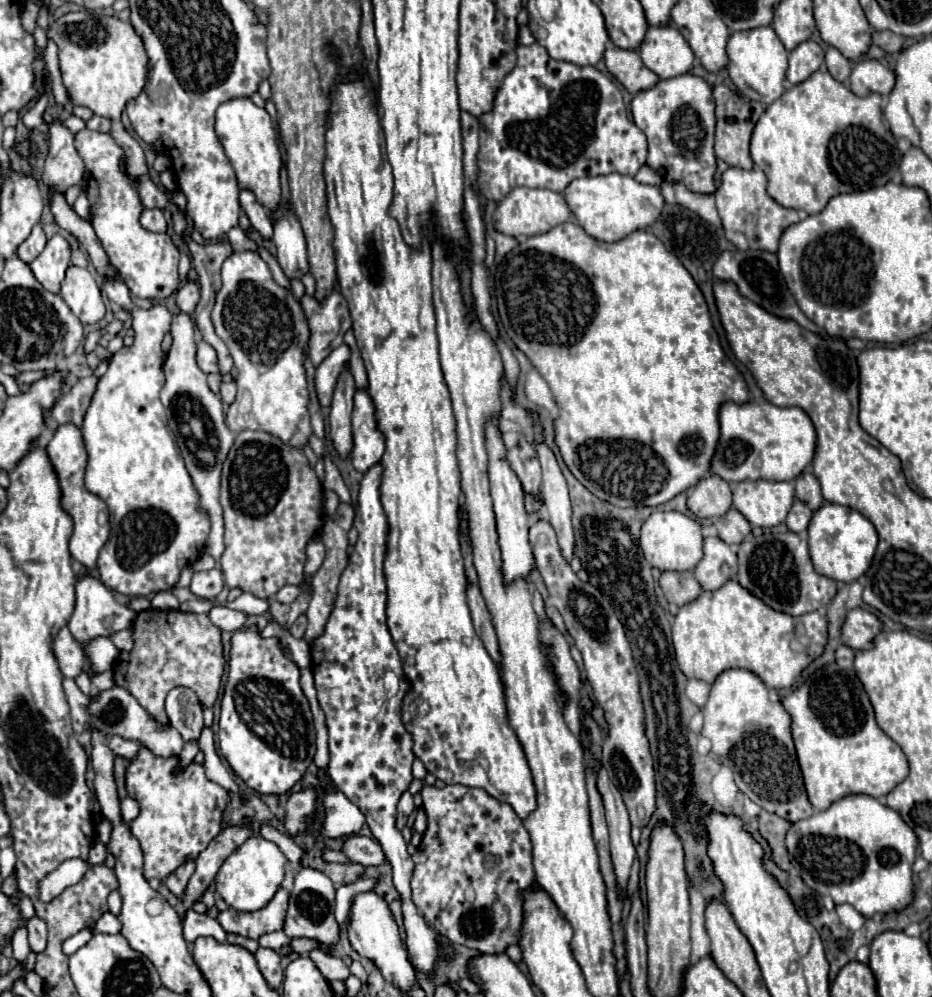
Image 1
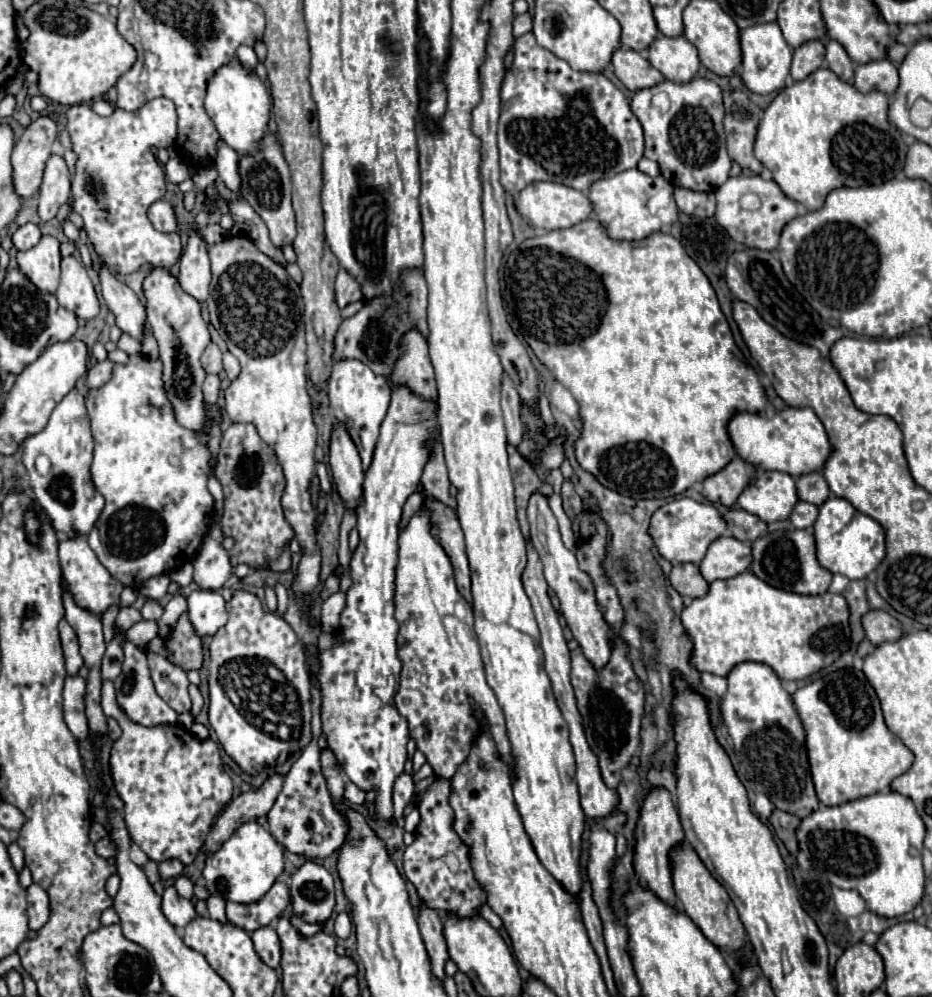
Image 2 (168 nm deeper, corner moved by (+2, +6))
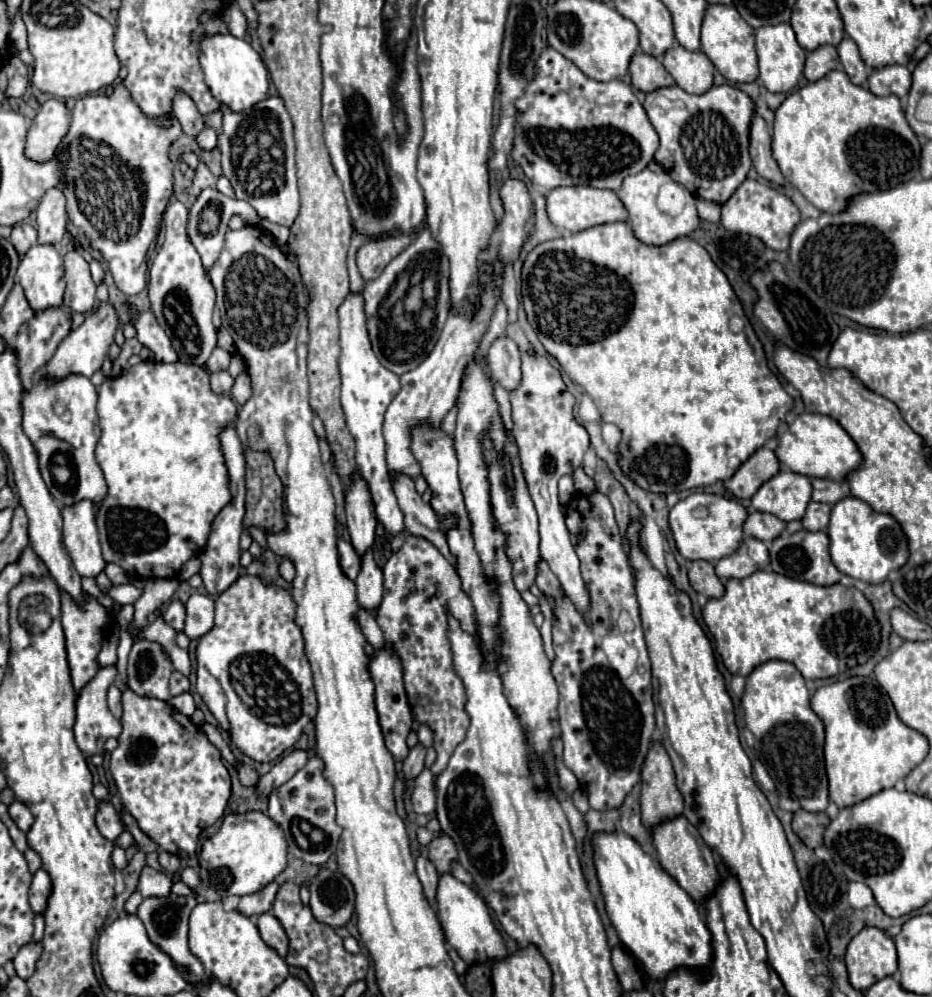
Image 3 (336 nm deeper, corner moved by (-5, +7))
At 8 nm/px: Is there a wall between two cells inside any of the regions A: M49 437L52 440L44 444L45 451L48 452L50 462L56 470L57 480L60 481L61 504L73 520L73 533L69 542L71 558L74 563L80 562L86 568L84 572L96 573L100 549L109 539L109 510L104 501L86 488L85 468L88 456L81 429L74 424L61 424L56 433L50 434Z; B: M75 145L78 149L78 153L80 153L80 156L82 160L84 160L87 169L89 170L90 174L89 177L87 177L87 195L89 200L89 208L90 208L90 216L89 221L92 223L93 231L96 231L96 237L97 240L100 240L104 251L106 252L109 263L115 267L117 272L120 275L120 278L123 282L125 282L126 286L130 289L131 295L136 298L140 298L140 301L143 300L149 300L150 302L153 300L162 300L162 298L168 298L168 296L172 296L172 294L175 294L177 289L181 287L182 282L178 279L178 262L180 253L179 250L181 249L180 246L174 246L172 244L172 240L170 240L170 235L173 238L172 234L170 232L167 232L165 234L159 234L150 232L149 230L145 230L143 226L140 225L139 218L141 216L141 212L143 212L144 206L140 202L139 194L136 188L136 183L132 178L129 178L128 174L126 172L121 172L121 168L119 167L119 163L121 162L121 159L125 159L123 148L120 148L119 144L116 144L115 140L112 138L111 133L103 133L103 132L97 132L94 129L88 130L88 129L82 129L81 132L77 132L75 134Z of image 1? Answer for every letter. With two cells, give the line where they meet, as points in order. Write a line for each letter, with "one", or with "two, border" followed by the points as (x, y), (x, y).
A: one
B: one

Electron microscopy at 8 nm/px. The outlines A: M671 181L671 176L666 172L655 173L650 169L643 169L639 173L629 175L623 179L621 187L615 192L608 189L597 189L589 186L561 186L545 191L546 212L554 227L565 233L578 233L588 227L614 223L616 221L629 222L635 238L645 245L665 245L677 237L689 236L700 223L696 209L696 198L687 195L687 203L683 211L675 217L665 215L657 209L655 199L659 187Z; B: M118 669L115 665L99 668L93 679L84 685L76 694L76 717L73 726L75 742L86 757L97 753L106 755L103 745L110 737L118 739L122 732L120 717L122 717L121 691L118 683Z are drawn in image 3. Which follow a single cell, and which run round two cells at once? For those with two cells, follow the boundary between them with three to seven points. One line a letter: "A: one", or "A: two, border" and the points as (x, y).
A: two, border (616, 191), (616, 196), (626, 211), (628, 221)
B: two, border (116, 684), (113, 683), (108, 687), (107, 707), (119, 720)

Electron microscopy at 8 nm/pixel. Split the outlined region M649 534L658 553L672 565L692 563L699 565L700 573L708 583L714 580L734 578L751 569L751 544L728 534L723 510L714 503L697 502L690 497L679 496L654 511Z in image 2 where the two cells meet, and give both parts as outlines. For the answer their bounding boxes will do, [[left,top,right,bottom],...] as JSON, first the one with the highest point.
[[649,496,728,565],[699,534,751,583]]

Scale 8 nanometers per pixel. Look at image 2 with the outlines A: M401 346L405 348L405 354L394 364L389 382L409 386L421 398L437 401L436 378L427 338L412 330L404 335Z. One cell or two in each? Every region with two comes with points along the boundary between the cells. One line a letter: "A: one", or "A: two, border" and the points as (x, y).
A: one

